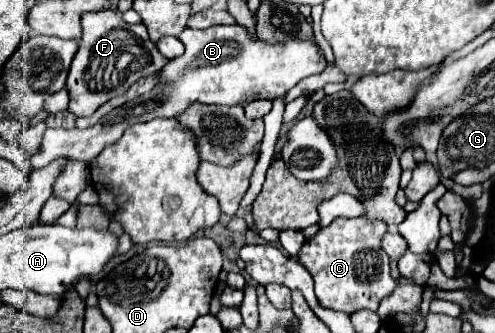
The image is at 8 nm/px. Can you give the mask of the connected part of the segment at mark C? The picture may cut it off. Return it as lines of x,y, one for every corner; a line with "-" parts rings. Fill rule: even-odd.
337,218
329,226
321,228
313,240
307,240
299,252
299,260
315,280
315,296
321,306
329,310
341,310
353,314
357,310
377,312
383,298
391,296
397,282
391,278
389,256
381,250
381,238
387,232
385,222
369,222
367,218

